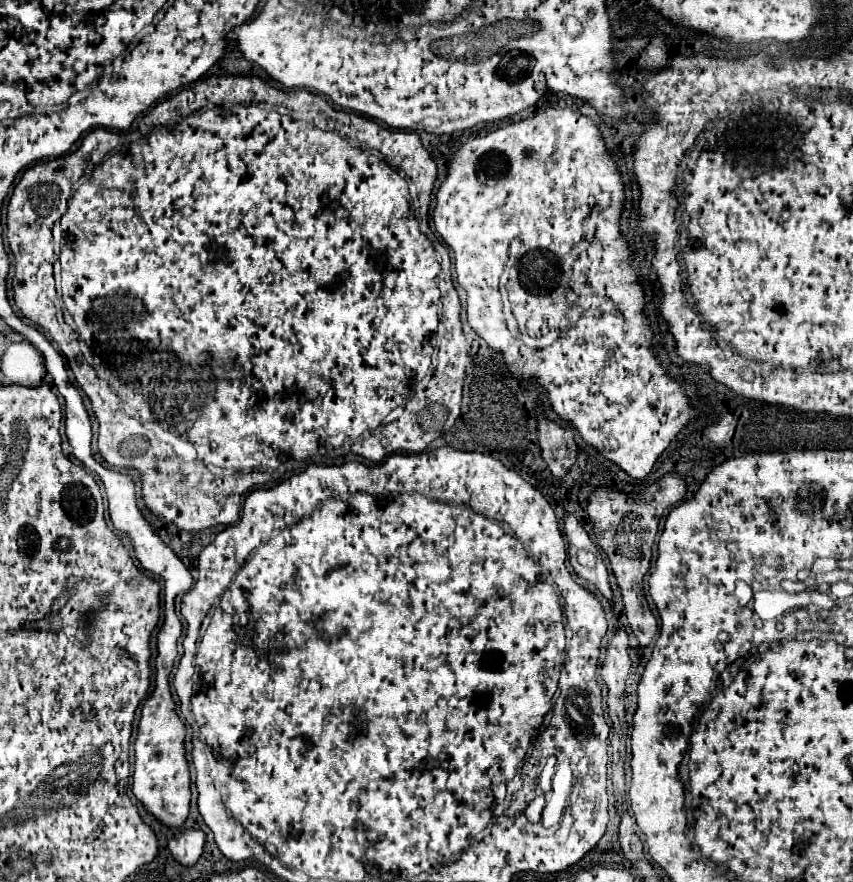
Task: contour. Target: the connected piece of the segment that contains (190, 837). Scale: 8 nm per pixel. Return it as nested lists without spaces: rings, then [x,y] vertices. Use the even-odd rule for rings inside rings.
[[[187,828],[175,834],[167,846],[179,864],[191,866],[199,860],[203,852],[203,844],[205,844],[205,832],[201,828]]]

